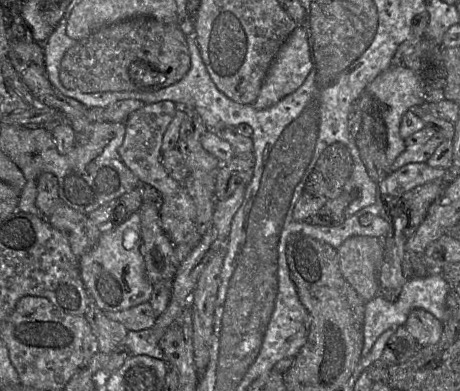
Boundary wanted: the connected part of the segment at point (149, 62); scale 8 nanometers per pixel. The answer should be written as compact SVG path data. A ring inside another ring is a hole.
M137 16L105 25L64 54L59 79L67 89L83 93L155 92L177 83L190 69L186 35L178 24Z

